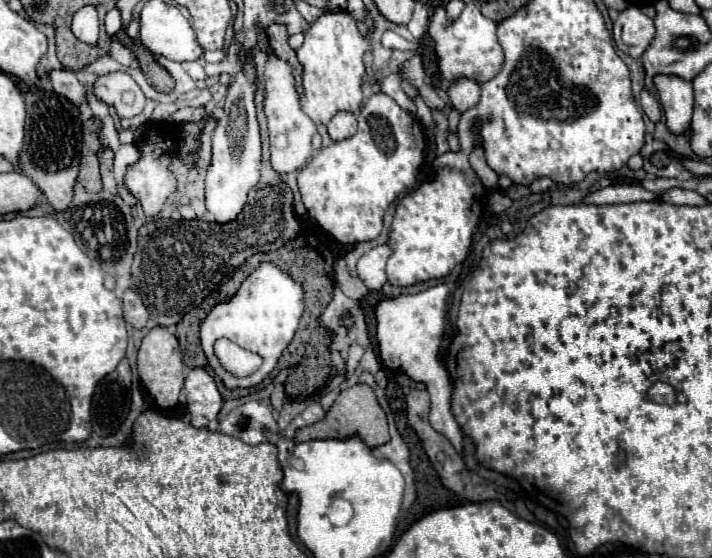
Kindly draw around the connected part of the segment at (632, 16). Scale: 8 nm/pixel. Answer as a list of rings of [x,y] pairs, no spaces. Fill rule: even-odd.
[[[628,6],[614,20],[614,42],[624,54],[632,58],[640,58],[652,38],[654,22],[636,6]]]

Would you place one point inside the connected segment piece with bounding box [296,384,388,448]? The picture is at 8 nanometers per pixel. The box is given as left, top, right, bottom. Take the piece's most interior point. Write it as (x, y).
(356, 412)

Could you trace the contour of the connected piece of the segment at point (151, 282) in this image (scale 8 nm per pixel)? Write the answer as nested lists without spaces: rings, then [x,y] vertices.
[[[256,86],[256,110],[258,110],[258,122],[262,130],[262,178],[260,182],[250,190],[248,202],[238,214],[236,220],[220,224],[220,222],[202,222],[202,220],[174,220],[174,218],[148,218],[144,226],[140,226],[138,234],[138,250],[134,254],[132,264],[132,280],[134,290],[140,294],[144,306],[148,308],[150,316],[160,326],[176,326],[188,312],[192,312],[196,306],[204,302],[206,296],[216,290],[216,286],[224,284],[232,278],[232,274],[252,256],[258,252],[270,252],[282,248],[288,240],[292,240],[298,232],[298,220],[292,210],[292,192],[290,188],[280,180],[280,174],[276,174],[270,166],[270,146],[268,146],[268,128],[266,128],[266,116],[264,116],[264,96],[260,92],[260,86]]]

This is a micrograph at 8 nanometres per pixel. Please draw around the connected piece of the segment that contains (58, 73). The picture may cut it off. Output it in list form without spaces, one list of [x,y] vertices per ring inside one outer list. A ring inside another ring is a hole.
[[[52,70],[50,72],[50,82],[54,86],[54,92],[60,94],[60,96],[66,96],[70,102],[74,102],[76,106],[80,102],[86,100],[86,90],[84,86],[78,82],[76,74],[72,70]]]

